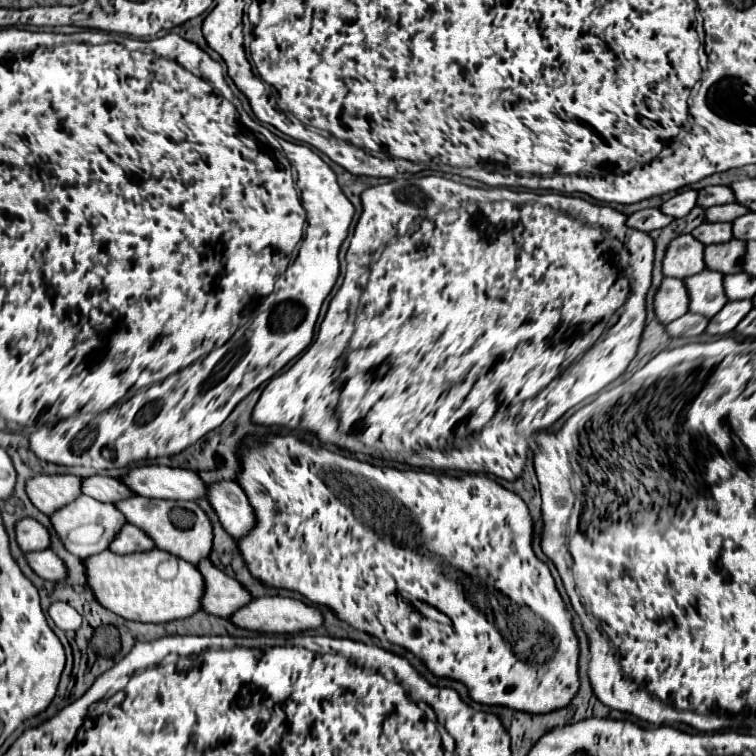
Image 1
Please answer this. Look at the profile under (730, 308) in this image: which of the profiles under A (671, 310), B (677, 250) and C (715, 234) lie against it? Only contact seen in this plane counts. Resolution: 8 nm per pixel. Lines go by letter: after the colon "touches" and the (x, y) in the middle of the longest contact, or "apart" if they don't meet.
A: apart
B: apart
C: apart

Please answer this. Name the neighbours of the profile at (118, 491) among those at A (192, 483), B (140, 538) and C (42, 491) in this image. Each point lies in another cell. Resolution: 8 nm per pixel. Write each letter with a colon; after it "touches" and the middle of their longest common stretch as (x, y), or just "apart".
A: touches (127, 485)
B: apart
C: touches (81, 486)

